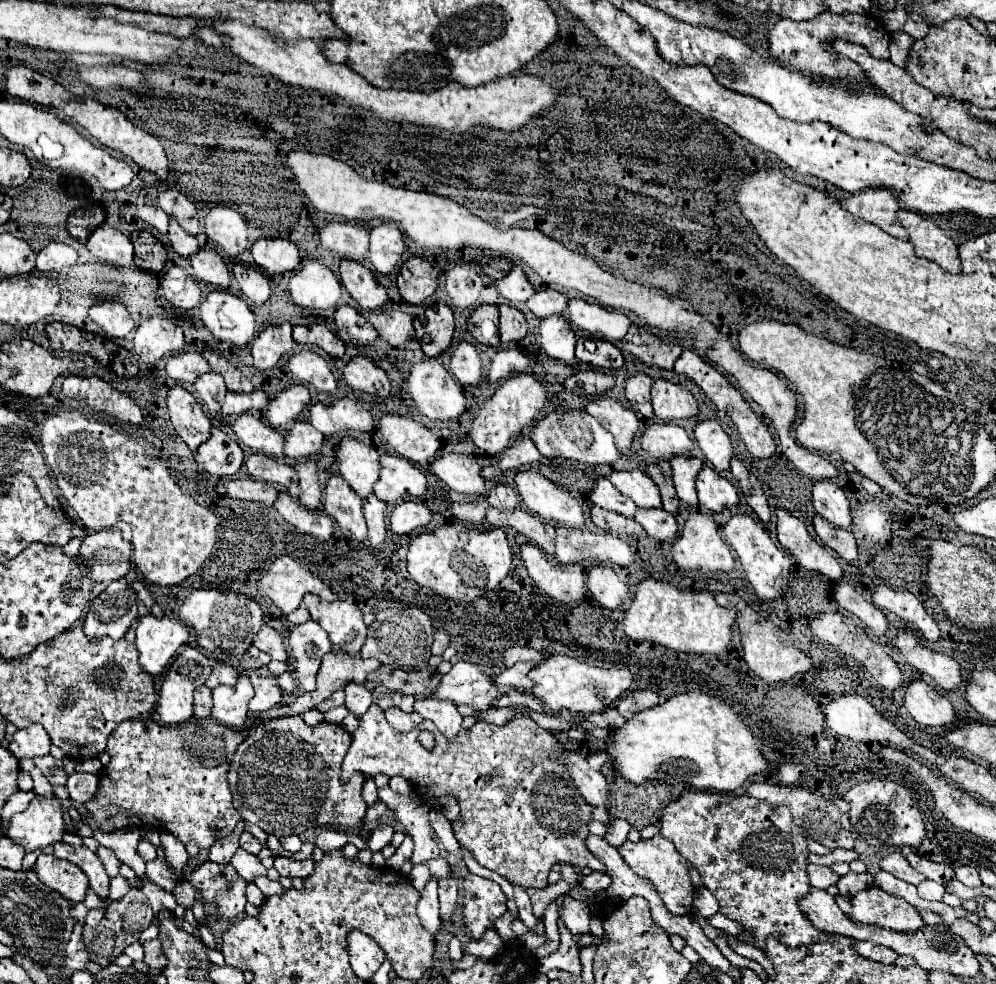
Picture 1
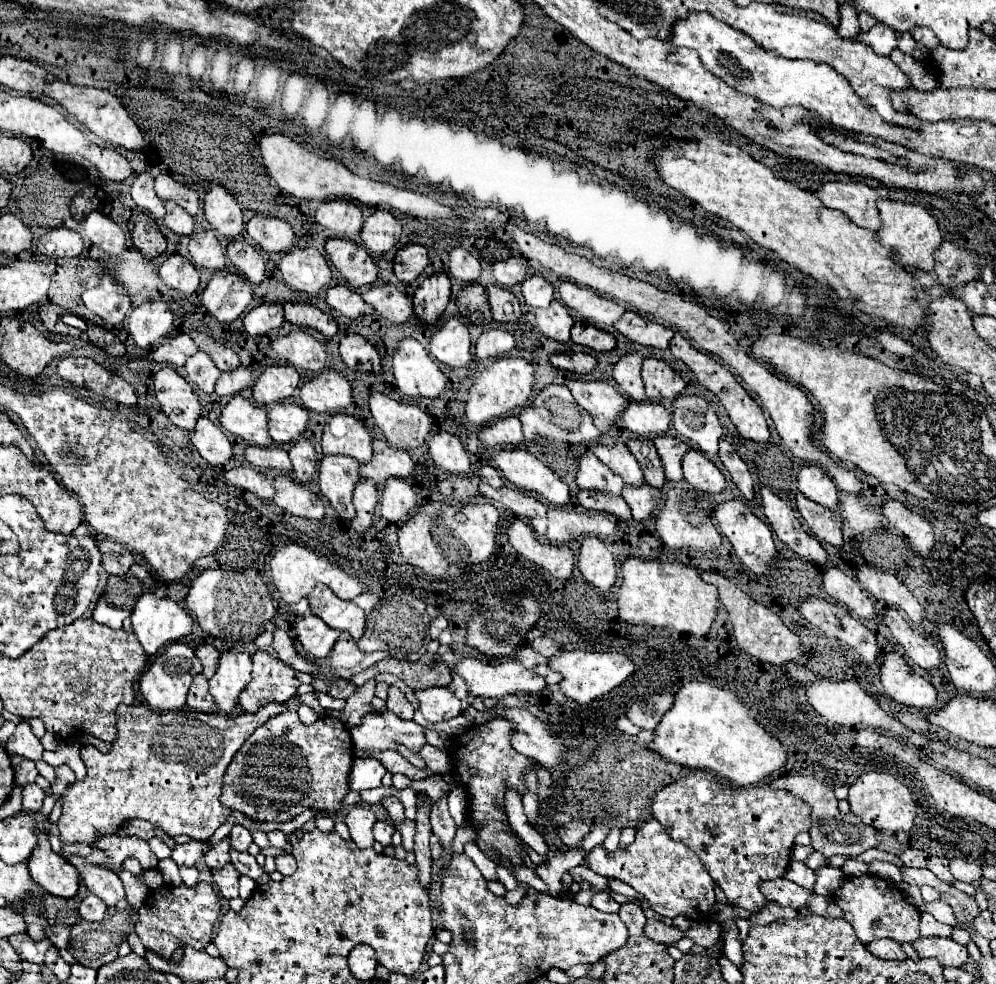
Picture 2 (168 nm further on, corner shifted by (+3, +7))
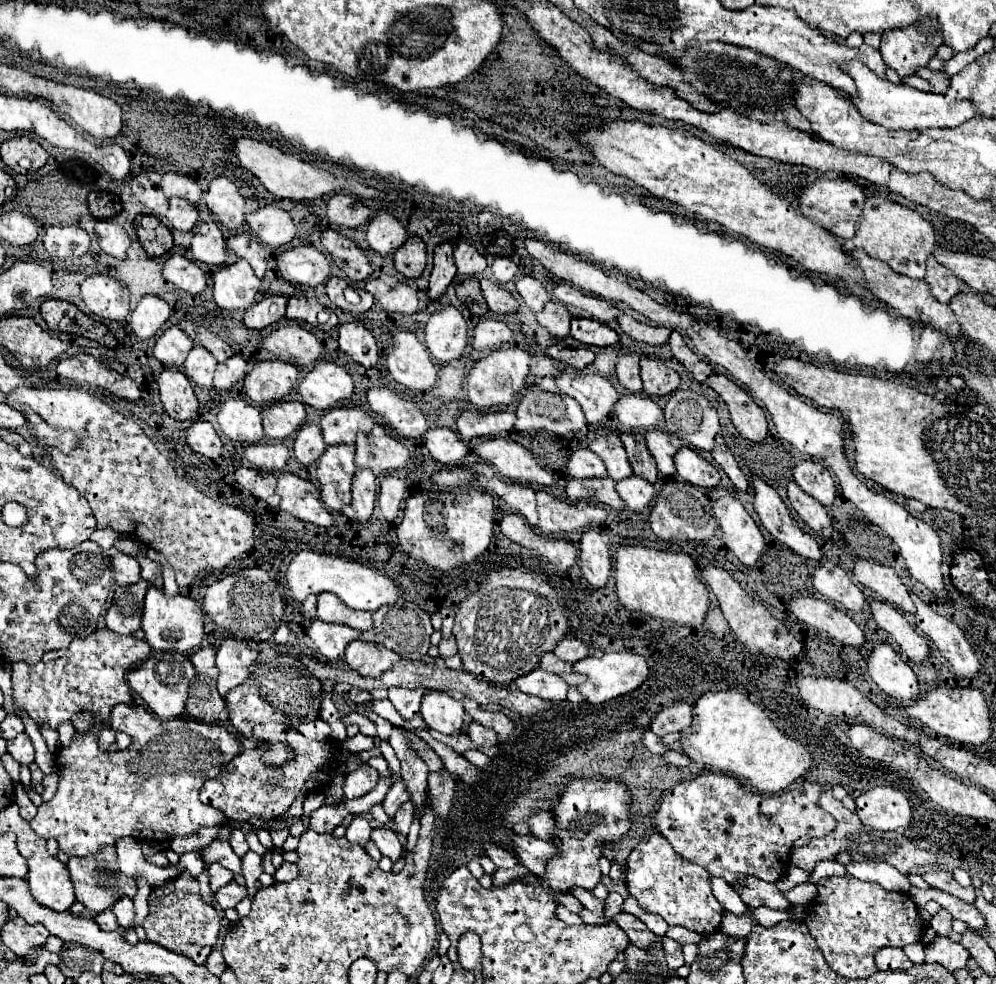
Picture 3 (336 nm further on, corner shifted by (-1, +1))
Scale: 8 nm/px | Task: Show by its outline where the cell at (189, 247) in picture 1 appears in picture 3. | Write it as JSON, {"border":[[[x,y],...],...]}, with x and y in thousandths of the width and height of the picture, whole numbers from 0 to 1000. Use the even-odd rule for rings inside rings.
{"border":[[[174,199],[170,203],[170,213],[168,213],[166,220],[168,220],[168,224],[172,226],[174,232],[184,234],[184,236],[190,236],[198,228],[200,215],[198,215],[198,211],[188,201]]]}

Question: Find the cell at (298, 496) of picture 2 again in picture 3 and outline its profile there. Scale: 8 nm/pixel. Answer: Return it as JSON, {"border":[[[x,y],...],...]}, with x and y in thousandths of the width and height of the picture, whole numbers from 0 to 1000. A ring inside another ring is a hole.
{"border":[[[282,480],[278,486],[278,502],[282,504],[280,516],[294,522],[304,530],[318,535],[332,535],[334,524],[320,506],[320,498],[312,488],[296,484],[292,480]]]}

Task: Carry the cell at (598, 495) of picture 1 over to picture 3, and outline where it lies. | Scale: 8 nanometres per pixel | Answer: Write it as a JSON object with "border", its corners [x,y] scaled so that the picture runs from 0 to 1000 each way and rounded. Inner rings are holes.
{"border":[[[581,455],[573,459],[569,470],[569,482],[575,486],[607,486],[607,474],[599,461],[591,455]]]}

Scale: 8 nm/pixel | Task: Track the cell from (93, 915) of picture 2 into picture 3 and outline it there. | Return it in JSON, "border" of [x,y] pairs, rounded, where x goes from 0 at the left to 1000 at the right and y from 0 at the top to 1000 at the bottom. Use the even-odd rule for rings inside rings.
{"border":[[[105,925],[105,929],[97,929],[95,935],[99,937],[99,941],[101,941],[103,945],[117,945],[117,943],[119,943],[117,933],[115,933],[115,929],[113,929],[111,925]]]}

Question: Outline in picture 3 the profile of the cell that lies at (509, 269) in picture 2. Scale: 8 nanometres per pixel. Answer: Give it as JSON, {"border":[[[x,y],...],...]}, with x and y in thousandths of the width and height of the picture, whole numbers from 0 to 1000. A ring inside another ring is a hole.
{"border":[[[497,262],[495,270],[493,270],[493,276],[495,276],[495,280],[499,283],[499,287],[509,289],[509,287],[513,287],[513,285],[519,283],[521,272],[519,272],[511,262]]]}

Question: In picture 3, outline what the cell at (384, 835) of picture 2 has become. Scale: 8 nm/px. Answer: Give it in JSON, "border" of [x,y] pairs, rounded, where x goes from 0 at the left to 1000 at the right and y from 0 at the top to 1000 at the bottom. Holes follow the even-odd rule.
{"border":[[[377,839],[372,846],[372,854],[377,856],[377,860],[381,862],[381,866],[389,872],[393,872],[393,876],[399,876],[405,868],[405,860],[401,856],[401,850],[389,841],[389,839]]]}

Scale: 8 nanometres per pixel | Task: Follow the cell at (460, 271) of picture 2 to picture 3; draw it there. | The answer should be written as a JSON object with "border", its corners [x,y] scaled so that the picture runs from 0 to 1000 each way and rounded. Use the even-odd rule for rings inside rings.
{"border":[[[469,246],[459,248],[455,262],[457,262],[459,278],[463,278],[463,280],[467,280],[467,283],[479,280],[479,278],[483,278],[483,276],[489,272],[487,262],[485,262],[473,248],[469,248]]]}

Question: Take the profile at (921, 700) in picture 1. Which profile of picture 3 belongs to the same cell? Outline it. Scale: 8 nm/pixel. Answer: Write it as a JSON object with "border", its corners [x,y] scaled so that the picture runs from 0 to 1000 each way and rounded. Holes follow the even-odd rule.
{"border":[[[891,652],[881,654],[874,661],[870,683],[877,693],[893,707],[911,707],[911,713],[923,707],[923,695],[915,677]]]}

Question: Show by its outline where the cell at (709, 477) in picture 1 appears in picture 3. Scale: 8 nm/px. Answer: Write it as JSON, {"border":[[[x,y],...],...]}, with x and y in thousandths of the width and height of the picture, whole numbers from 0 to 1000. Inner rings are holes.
{"border":[[[684,453],[676,467],[678,467],[680,482],[698,494],[718,496],[724,488],[722,478],[692,453]]]}

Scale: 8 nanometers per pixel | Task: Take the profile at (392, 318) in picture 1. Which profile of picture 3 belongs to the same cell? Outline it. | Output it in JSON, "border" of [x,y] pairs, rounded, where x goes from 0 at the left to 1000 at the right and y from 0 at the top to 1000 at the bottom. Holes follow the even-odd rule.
{"border":[[[381,280],[366,289],[366,295],[389,315],[399,319],[419,317],[419,297],[397,280]]]}

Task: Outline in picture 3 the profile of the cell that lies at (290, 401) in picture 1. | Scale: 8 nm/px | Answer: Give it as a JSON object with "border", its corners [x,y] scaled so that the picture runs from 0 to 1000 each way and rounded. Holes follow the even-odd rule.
{"border":[[[266,366],[256,370],[246,382],[244,396],[256,411],[266,413],[286,404],[294,396],[298,384],[300,378],[296,372],[284,366]]]}

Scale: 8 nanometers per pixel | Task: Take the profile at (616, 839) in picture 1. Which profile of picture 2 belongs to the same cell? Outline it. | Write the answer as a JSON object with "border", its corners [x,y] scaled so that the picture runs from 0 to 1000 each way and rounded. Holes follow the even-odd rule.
{"border":[[[597,837],[595,839],[595,843],[591,846],[591,850],[585,854],[585,862],[591,866],[591,864],[595,864],[597,860],[601,860],[601,858],[605,858],[605,854],[609,852],[609,848],[611,848],[611,839],[609,837]]]}

